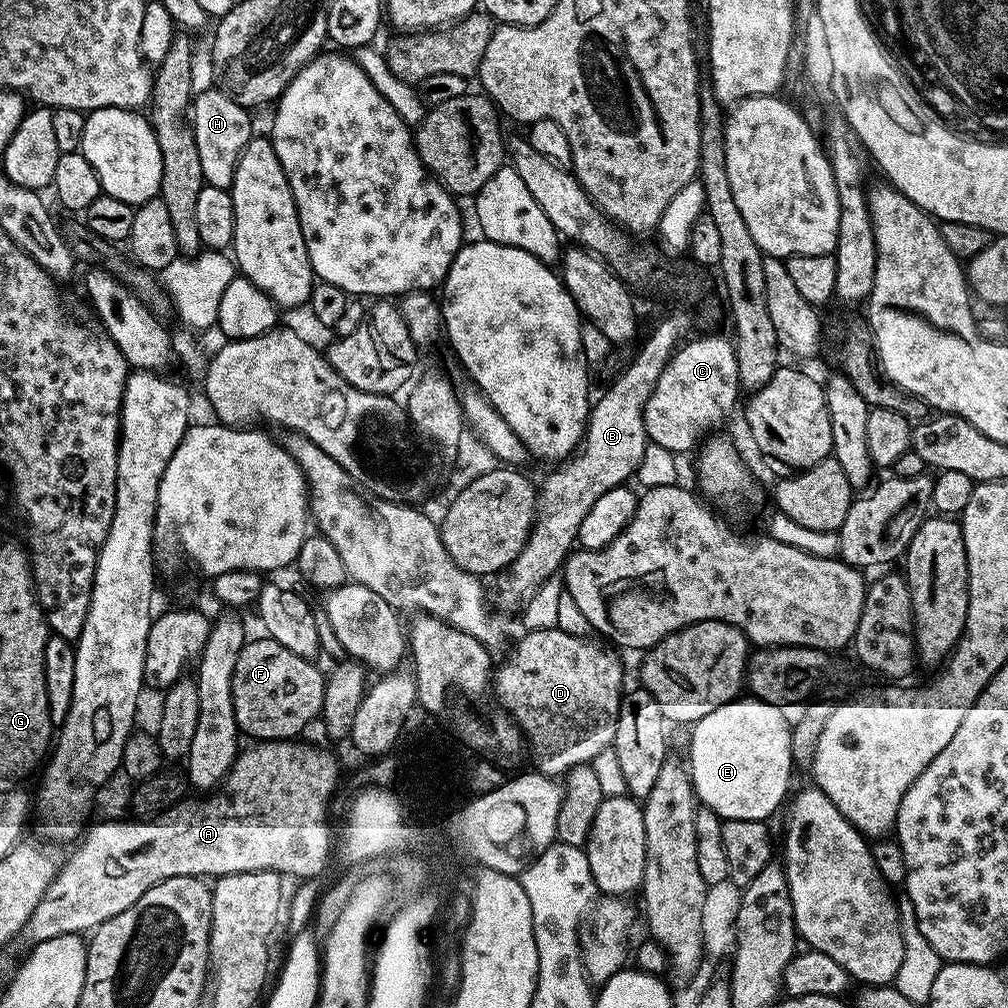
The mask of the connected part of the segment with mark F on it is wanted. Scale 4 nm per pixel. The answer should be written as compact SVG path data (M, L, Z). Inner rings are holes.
M262 638L262 640L249 639L243 650L238 654L238 666L234 666L232 679L232 693L234 694L234 714L236 727L245 737L253 736L256 742L266 740L292 740L312 719L320 716L324 705L325 673L319 672L312 660L299 657L291 650L286 650L278 642Z

